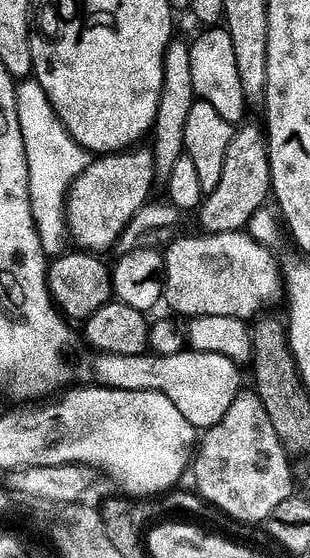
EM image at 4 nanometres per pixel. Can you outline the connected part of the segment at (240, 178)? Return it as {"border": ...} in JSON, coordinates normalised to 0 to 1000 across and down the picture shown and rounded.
{"border":[[[806,217],[790,219],[752,240],[742,267],[729,267],[729,289],[716,296],[716,324],[639,373],[645,400],[674,421],[713,421],[745,414],[787,414],[819,382],[855,376],[877,346],[871,281],[855,240]]]}

